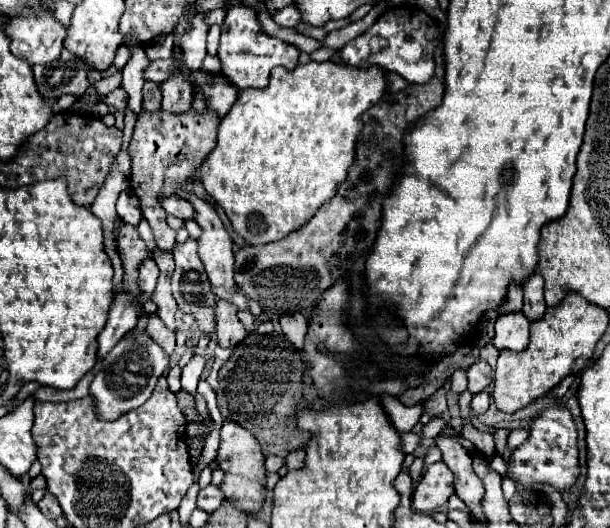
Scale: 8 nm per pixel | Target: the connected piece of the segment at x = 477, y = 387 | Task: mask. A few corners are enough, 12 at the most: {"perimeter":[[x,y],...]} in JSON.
{"perimeter":[[485,360],[469,366],[469,390],[481,392],[491,382],[491,366]]}

